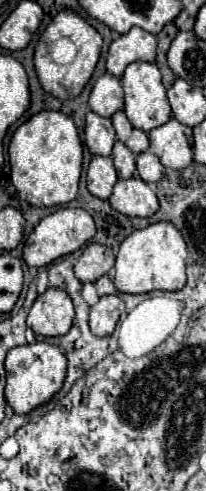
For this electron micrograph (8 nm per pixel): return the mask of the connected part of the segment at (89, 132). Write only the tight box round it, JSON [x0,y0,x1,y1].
[84,112,116,156]

